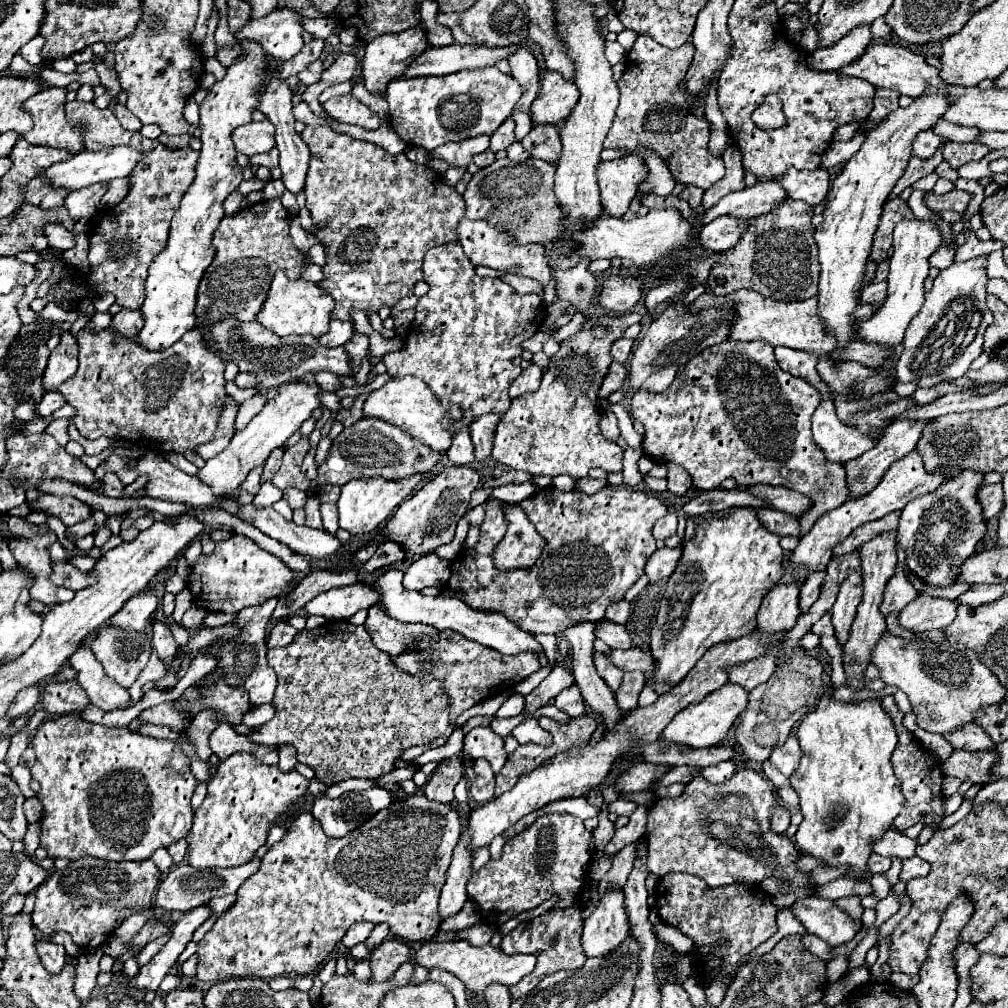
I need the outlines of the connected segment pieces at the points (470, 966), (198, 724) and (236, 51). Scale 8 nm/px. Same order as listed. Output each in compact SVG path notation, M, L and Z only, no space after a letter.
M464 939L458 941L430 941L424 943L416 955L414 955L414 963L422 965L426 969L444 969L452 975L456 975L470 993L482 995L486 991L486 987L490 983L502 983L502 985L514 985L518 983L524 975L528 975L534 965L536 965L536 955L506 955L500 949L494 949L492 945L482 945L482 947L474 947Z
M200 711L200 715L194 715L188 729L186 729L186 735L192 739L192 743L196 745L198 749L198 757L202 761L208 761L210 757L210 745L208 745L208 737L210 733L220 725L220 721L216 719L216 713L212 711Z
M238 45L220 49L220 51L216 53L216 59L218 59L218 61L224 65L224 67L228 67L228 65L232 65L232 63L236 61L236 55L240 55L240 47L238 47Z

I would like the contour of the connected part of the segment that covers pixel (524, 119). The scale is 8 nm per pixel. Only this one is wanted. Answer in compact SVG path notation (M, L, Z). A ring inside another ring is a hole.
M512 111L512 119L515 122L515 136L521 141L532 129L531 119L528 114L521 111Z

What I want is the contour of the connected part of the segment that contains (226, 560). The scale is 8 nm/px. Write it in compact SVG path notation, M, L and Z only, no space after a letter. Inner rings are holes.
M234 533L230 539L216 543L216 549L210 557L200 555L200 559L192 567L194 575L190 575L190 593L194 595L194 603L206 611L224 611L236 613L244 607L260 605L272 597L280 597L294 583L294 571L282 563L278 557L260 549L246 535Z

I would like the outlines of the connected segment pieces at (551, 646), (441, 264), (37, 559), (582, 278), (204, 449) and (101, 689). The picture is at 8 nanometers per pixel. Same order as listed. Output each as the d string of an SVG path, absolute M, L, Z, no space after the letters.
M538 633L538 635L534 635L536 637L536 641L546 649L546 655L548 655L548 659L554 663L556 661L556 649L558 649L558 645L556 645L556 637L554 635L544 635L544 633Z
M459 242L436 246L428 251L428 255L424 257L424 281L430 285L430 291L418 299L416 319L408 327L404 347L396 353L386 353L382 357L388 375L414 375L422 379L444 405L460 407L462 419L458 419L458 423L452 423L452 419L444 419L444 427L448 427L448 431L452 433L468 427L480 415L504 415L510 407L508 387L522 371L512 363L512 359L522 353L522 343L538 333L542 327L544 307L540 297L536 293L518 295L510 285L502 283L500 279L478 277L475 266L464 255Z
M10 517L8 521L8 527L10 527L10 533L14 535L14 539L8 541L8 547L10 551L14 553L16 561L20 567L24 567L28 571L28 575L32 575L32 587L30 587L30 597L44 603L44 605L54 605L54 603L64 603L68 599L74 597L74 591L68 591L64 587L56 587L50 579L52 575L52 565L50 565L50 555L48 555L48 547L58 539L56 533L46 525L46 523L40 523L40 525L34 525L30 521L26 521L24 517Z
M580 259L578 267L570 267L568 271L552 269L552 277L556 281L556 299L568 301L578 313L588 313L592 299L600 291L598 279L588 267L590 259Z
M228 396L226 405L219 417L218 429L216 429L214 439L204 443L204 445L200 445L200 447L196 447L196 451L198 451L198 455L202 459L210 459L212 455L218 455L230 443L230 439L232 439L232 435L236 431L234 429L234 421L236 421L238 409L238 402L231 396Z
M80 647L70 657L70 665L78 671L76 681L88 693L92 705L100 707L102 711L114 711L130 703L130 693L104 673L90 647Z

